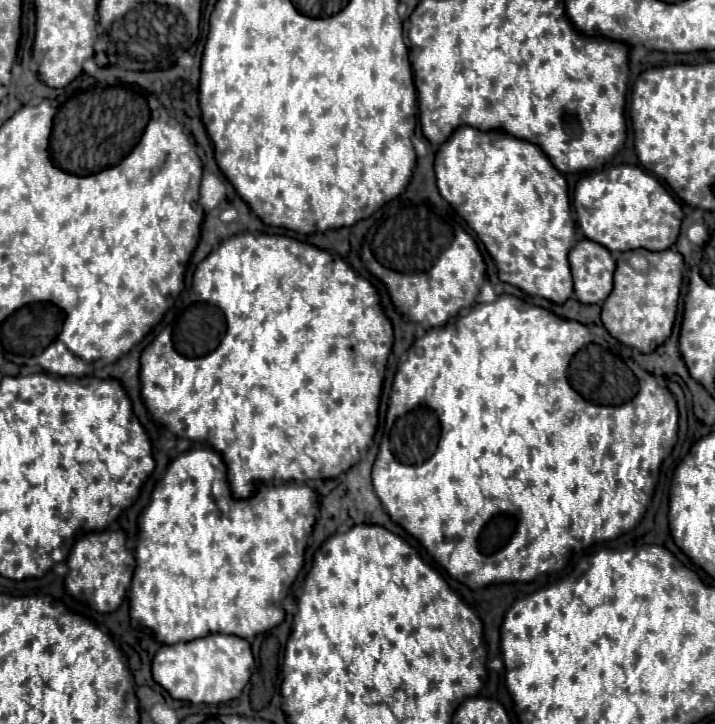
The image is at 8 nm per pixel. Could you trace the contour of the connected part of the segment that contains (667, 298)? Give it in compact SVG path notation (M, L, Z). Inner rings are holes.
M638 249L618 254L616 262L614 290L602 306L602 322L606 330L622 344L638 348L642 354L650 354L672 334L682 286L684 258L674 250L650 252ZM649 262L650 270L646 274L639 272L648 269Z

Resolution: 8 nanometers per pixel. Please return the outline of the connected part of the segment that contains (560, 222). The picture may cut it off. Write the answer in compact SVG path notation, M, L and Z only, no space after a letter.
M462 126L438 148L434 170L440 194L484 242L498 266L502 282L514 284L528 294L542 296L558 304L564 304L572 296L574 284L568 266L568 252L576 244L576 222L570 210L568 184L540 146L502 130L482 132L472 126Z

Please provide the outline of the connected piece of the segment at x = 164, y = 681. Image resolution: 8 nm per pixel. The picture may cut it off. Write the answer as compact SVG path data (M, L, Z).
M216 632L190 642L164 644L152 660L152 676L176 700L188 700L194 704L220 704L240 696L252 676L252 666L254 654L244 638Z

